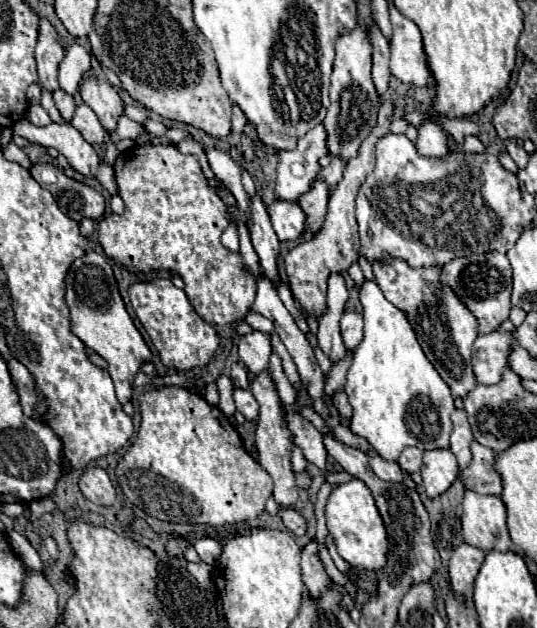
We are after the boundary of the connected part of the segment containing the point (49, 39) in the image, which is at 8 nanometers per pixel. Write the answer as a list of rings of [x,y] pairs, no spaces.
[[[39,20],[39,42],[35,48],[35,58],[37,58],[37,70],[39,70],[39,84],[49,90],[55,92],[59,88],[57,82],[57,70],[59,64],[65,56],[65,50],[61,48],[59,40],[57,40],[57,32],[55,28],[49,24],[49,20]]]

